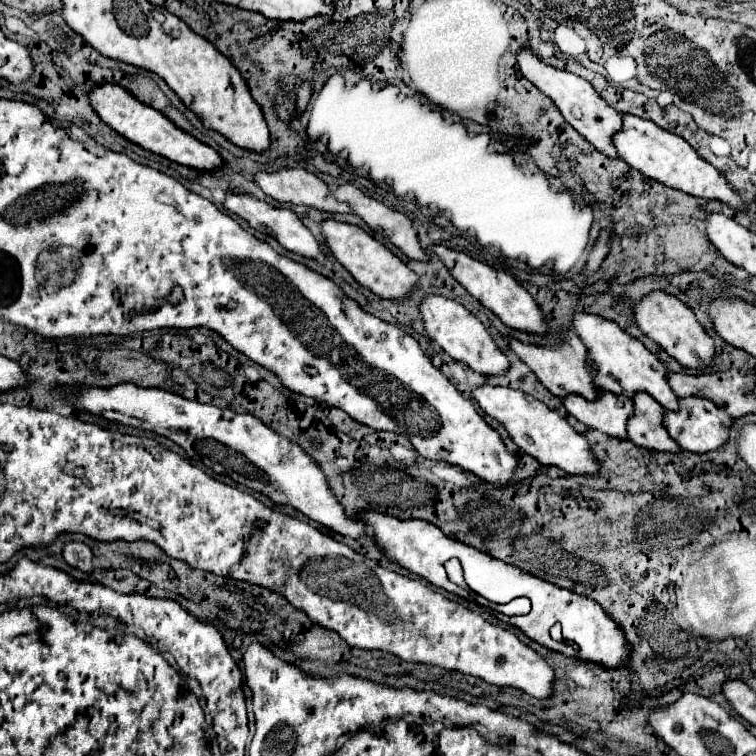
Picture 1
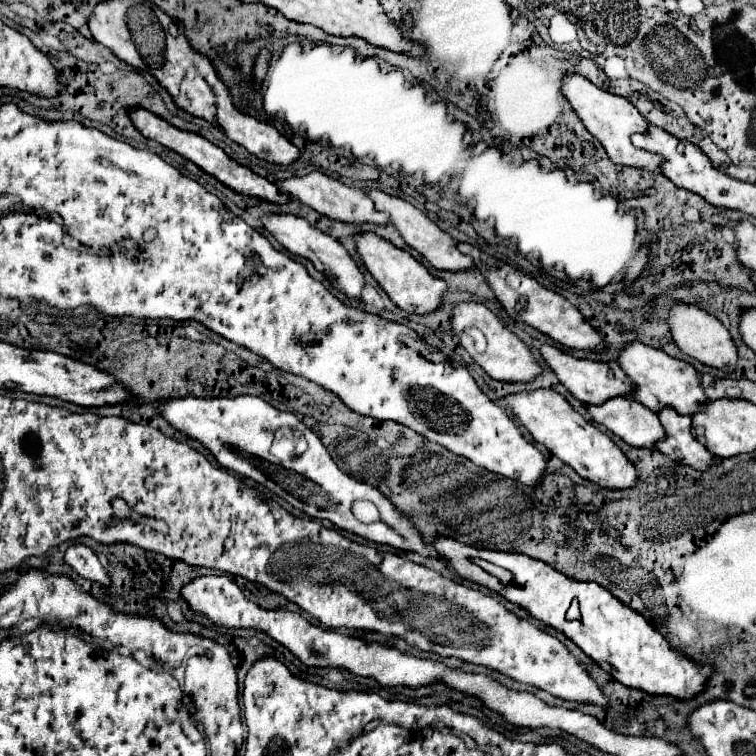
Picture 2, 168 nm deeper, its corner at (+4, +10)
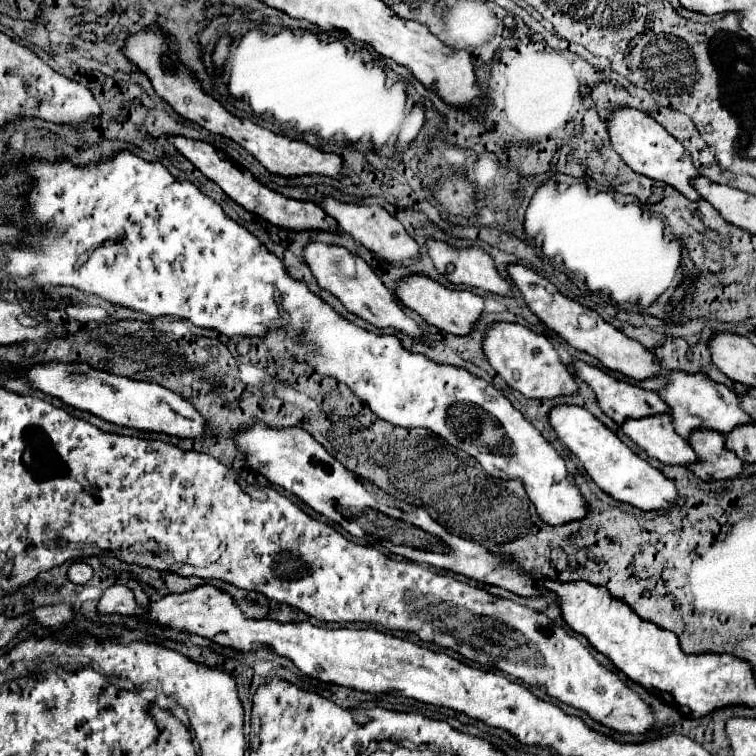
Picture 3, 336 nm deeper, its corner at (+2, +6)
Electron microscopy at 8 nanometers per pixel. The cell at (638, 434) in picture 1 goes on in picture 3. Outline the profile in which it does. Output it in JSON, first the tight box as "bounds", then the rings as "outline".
{"bounds":[685,429,743,481],"outline":[[[695,429],[689,435],[689,445],[697,453],[697,461],[685,467],[703,481],[731,479],[737,477],[743,469],[743,463],[735,457],[735,453],[723,447],[723,435],[719,433]]]}

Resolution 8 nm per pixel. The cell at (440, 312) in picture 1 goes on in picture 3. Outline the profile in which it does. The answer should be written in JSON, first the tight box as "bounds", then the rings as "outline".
{"bounds":[483,323,577,399],"outline":[[[491,323],[483,335],[483,353],[489,365],[503,377],[503,381],[515,391],[531,399],[569,395],[577,391],[575,379],[569,369],[559,361],[557,351],[547,341],[547,337],[529,331],[515,323]]]}

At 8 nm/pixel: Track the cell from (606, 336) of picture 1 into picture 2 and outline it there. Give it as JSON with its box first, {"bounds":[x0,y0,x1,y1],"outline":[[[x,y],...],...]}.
{"bounds":[619,341,709,415],"outline":[[[637,341],[629,343],[629,345],[625,345],[625,349],[619,357],[619,367],[637,385],[635,401],[643,403],[653,413],[659,413],[661,409],[671,407],[679,415],[693,415],[709,403],[709,399],[701,387],[701,375],[695,371],[695,367],[691,363],[669,357],[661,349],[653,349],[653,347],[647,347],[643,343],[637,343]]]}

